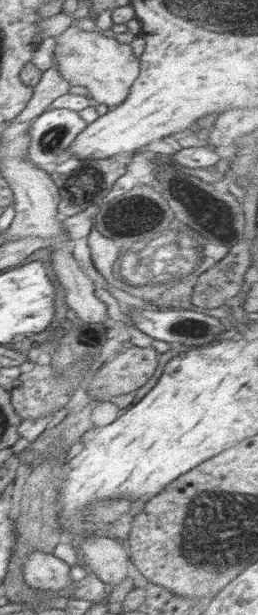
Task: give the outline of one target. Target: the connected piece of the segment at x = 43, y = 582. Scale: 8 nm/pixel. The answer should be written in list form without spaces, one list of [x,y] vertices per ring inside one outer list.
[[[33,551],[20,562],[22,576],[31,588],[56,592],[73,583],[69,579],[71,566],[53,553]]]

